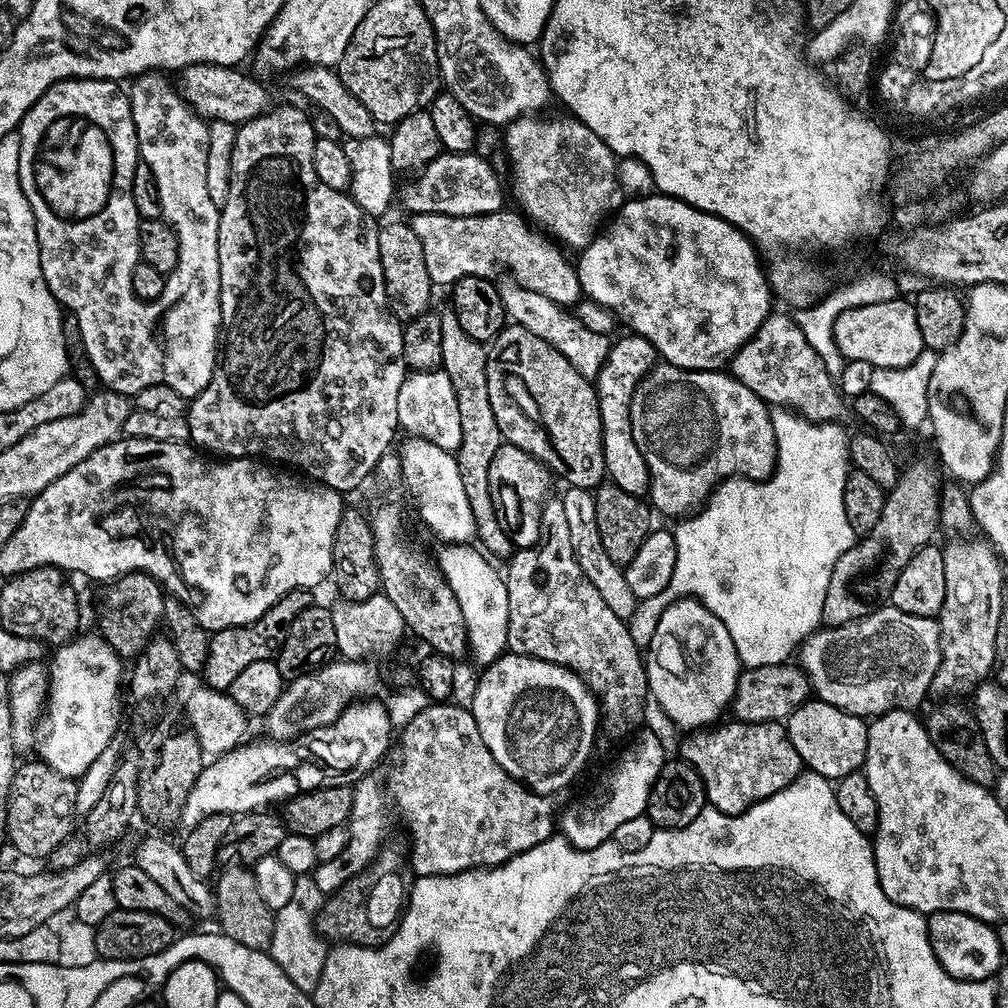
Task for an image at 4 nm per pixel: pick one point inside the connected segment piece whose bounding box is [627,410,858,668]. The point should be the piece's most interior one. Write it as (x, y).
(759, 553)

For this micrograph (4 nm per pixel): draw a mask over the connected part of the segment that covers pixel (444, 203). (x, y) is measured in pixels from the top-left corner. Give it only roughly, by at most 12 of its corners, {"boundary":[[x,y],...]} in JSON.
{"boundary":[[475,151],[445,152],[401,187],[415,214],[505,207],[501,173]]}

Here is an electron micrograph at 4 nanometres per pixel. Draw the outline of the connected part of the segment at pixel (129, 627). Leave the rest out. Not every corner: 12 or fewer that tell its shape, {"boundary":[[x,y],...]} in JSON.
{"boundary":[[144,572],[107,585],[99,635],[120,659],[157,635],[166,592]]}

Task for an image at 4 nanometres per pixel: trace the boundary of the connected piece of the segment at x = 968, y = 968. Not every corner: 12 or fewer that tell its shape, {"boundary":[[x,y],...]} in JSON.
{"boundary":[[961,912],[927,917],[938,962],[959,980],[1002,967],[989,921]]}

